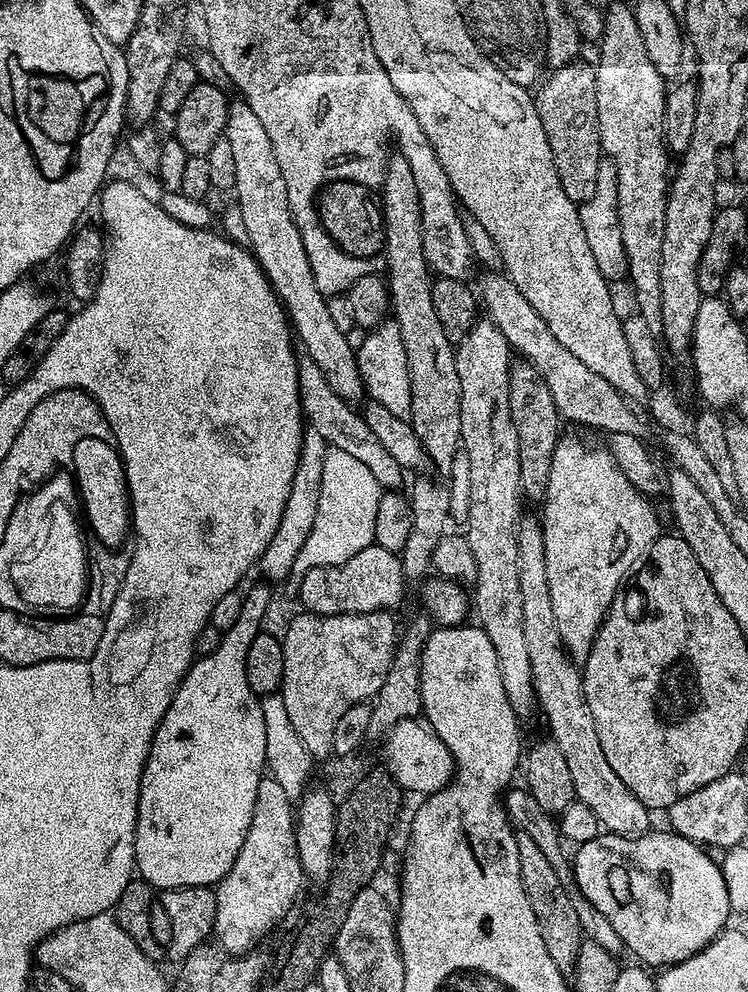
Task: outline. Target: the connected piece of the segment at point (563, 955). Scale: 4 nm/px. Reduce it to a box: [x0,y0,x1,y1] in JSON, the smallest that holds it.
[516,831,585,970]

